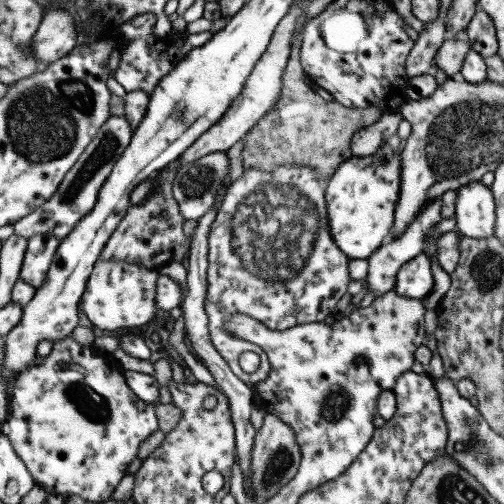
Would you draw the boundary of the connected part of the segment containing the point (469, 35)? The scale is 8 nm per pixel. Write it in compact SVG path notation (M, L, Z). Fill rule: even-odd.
M481 9L470 20L470 24L468 24L468 28L466 28L463 37L468 39L472 50L478 52L483 58L497 54L498 37L496 36L494 22Z

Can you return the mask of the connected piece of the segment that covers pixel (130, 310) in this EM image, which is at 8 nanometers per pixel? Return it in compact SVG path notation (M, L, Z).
M99 258L80 298L79 309L86 314L98 332L120 333L122 328L142 327L158 314L159 307L156 306L158 276L160 276L158 269L150 269L140 263Z

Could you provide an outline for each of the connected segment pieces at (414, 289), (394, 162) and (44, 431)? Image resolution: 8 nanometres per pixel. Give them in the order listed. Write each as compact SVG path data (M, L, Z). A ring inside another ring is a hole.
M422 252L405 262L398 271L395 288L402 297L424 300L434 286L430 257Z
M384 142L384 146L370 156L352 156L344 160L328 179L325 194L330 234L348 258L368 259L389 238L398 203L401 174L401 152L392 150L388 142Z
M71 336L56 340L53 342L53 349L48 356L40 357L34 364L27 367L27 370L20 372L16 376L14 388L11 398L11 414L8 419L6 432L8 434L12 446L16 449L16 454L26 463L28 471L34 477L37 484L42 485L48 496L67 496L78 494L86 502L104 502L112 497L114 488L120 484L120 480L127 475L128 466L138 458L138 450L140 444L147 438L159 430L158 417L156 416L156 406L151 403L140 400L132 392L125 378L125 369L123 368L123 360L119 354L106 354L100 356L92 346L82 346L75 342Z

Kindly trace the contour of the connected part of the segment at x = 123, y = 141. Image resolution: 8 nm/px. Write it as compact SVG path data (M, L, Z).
M110 116L100 127L100 131L92 142L88 144L82 156L74 163L74 166L66 173L64 180L56 189L56 192L42 206L36 207L30 215L21 218L13 224L14 233L30 238L38 233L54 233L58 239L62 240L69 232L72 232L75 224L84 218L94 208L98 192L110 173L114 164L133 135L130 122L126 116Z

